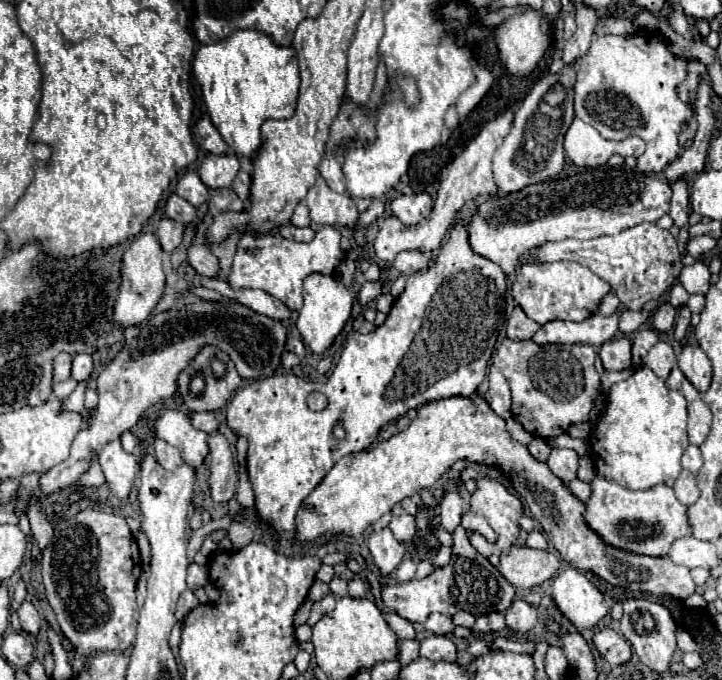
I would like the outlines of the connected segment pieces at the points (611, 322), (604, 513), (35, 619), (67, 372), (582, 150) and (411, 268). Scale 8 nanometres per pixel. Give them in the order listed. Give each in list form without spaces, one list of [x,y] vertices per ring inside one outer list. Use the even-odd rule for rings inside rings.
[[[593,314],[583,322],[553,320],[535,332],[535,344],[589,344],[601,346],[617,334],[619,314],[601,316]]]
[[[593,478],[591,482],[591,498],[585,502],[587,524],[607,542],[623,550],[631,550],[635,554],[647,556],[667,556],[669,546],[683,536],[691,534],[691,526],[687,520],[687,508],[677,502],[673,488],[659,484],[645,492],[635,492],[621,488],[613,480]]]
[[[25,600],[19,608],[19,620],[21,620],[21,628],[25,632],[29,632],[31,636],[37,636],[41,630],[41,618],[37,608],[31,604],[31,600]]]
[[[61,352],[61,354],[57,354],[57,358],[53,362],[53,380],[63,382],[69,376],[71,376],[71,354]]]
[[[575,118],[565,134],[565,154],[573,164],[595,168],[603,166],[613,154],[621,156],[641,156],[645,152],[645,142],[639,136],[629,136],[621,142],[603,138],[593,126]]]
[[[401,252],[397,256],[397,260],[393,262],[393,266],[401,272],[401,274],[415,274],[421,270],[427,270],[429,258],[423,252]]]

